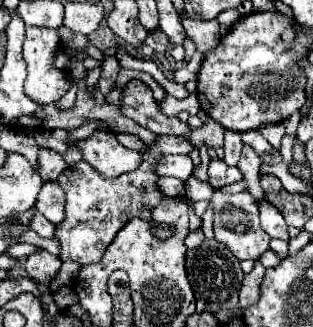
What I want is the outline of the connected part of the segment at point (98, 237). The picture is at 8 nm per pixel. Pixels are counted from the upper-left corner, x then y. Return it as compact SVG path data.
M158 136L158 142L154 146L148 146L148 152L144 152L144 160L140 168L134 172L122 174L118 178L102 178L98 172L94 172L86 162L78 162L70 168L66 168L58 176L58 184L66 194L66 218L62 224L56 226L56 238L62 246L60 260L62 262L78 262L80 266L94 264L102 258L104 250L110 246L118 230L134 216L148 218L150 212L146 210L148 204L158 204L162 194L156 188L156 174L154 164L164 154L185 154L192 152L192 144L180 136Z

